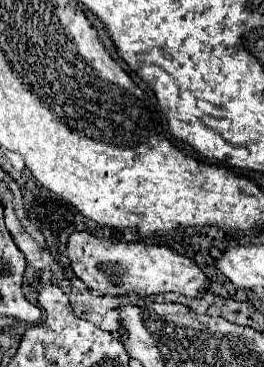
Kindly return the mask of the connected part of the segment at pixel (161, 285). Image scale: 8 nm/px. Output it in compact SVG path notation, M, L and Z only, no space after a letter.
M81 231L69 235L67 257L73 273L93 291L105 295L125 295L135 291L137 295L155 295L155 293L183 293L189 297L199 297L205 293L207 277L205 273L187 257L175 253L165 245L147 245L139 243L117 243L109 239L97 239L95 235Z

